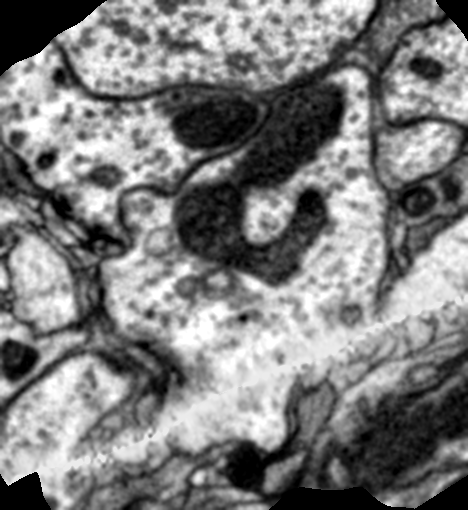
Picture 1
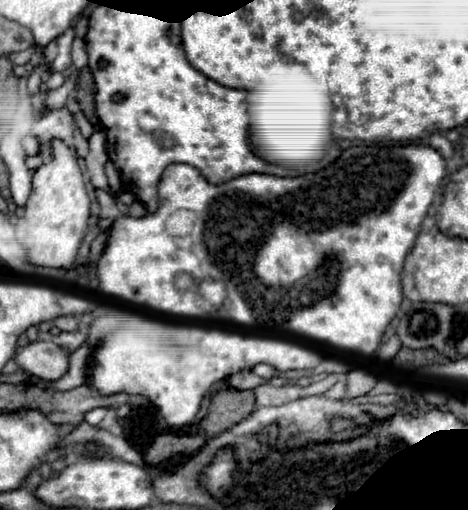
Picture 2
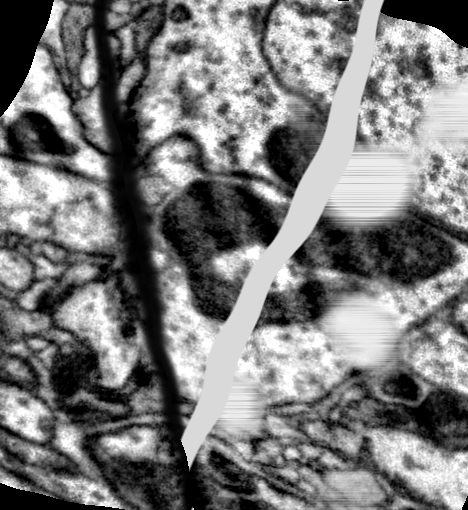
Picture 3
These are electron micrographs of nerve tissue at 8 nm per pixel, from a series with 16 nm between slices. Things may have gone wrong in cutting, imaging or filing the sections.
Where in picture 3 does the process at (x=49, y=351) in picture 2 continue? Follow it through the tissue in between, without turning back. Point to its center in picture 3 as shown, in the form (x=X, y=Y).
(x=15, y=273)

